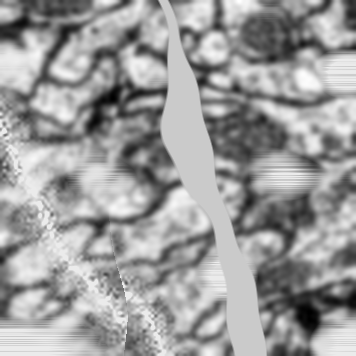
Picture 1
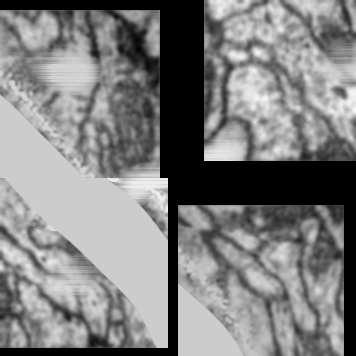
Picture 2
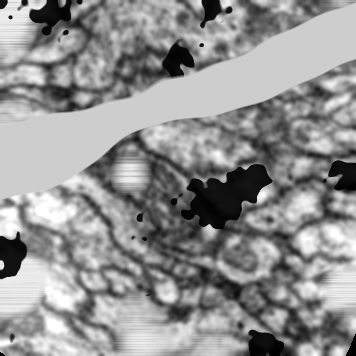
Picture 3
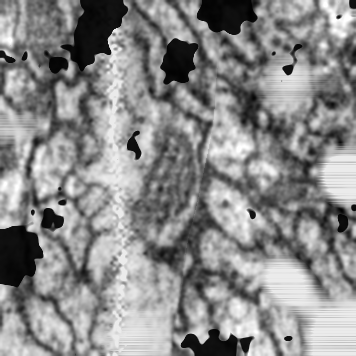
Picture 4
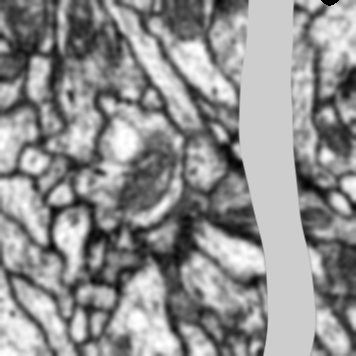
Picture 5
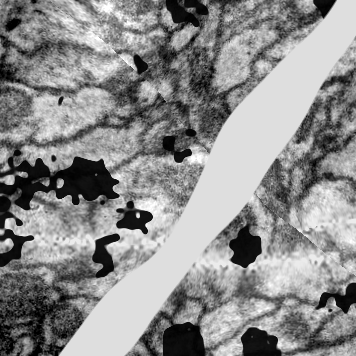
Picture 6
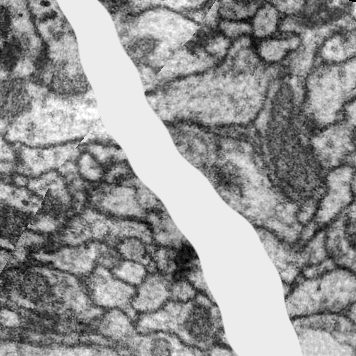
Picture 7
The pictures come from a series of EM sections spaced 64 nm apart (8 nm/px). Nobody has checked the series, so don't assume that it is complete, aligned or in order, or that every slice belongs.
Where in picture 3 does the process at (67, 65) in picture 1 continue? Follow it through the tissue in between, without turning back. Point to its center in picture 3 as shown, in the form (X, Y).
(212, 354)

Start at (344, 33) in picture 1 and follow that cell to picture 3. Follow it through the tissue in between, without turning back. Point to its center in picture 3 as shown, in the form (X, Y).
(10, 226)

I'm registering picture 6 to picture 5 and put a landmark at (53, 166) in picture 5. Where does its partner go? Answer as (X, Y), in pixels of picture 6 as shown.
(192, 294)

